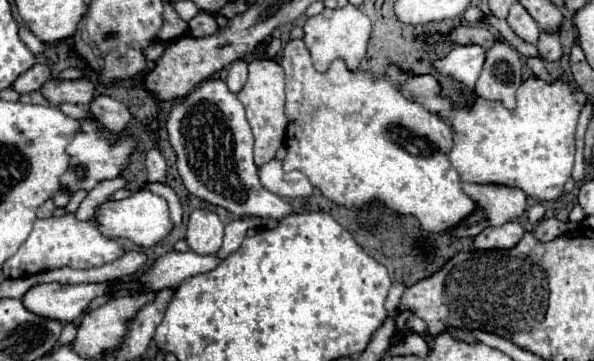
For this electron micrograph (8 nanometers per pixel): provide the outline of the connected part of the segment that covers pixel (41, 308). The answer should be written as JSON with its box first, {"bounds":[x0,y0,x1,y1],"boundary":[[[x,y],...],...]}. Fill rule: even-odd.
{"bounds":[22,283,110,323],"boundary":[[[40,283],[34,285],[22,299],[24,307],[38,317],[52,317],[62,323],[70,323],[78,317],[82,317],[82,311],[88,307],[88,303],[98,297],[110,293],[110,283],[88,283],[88,285],[62,285],[62,283]]]}

